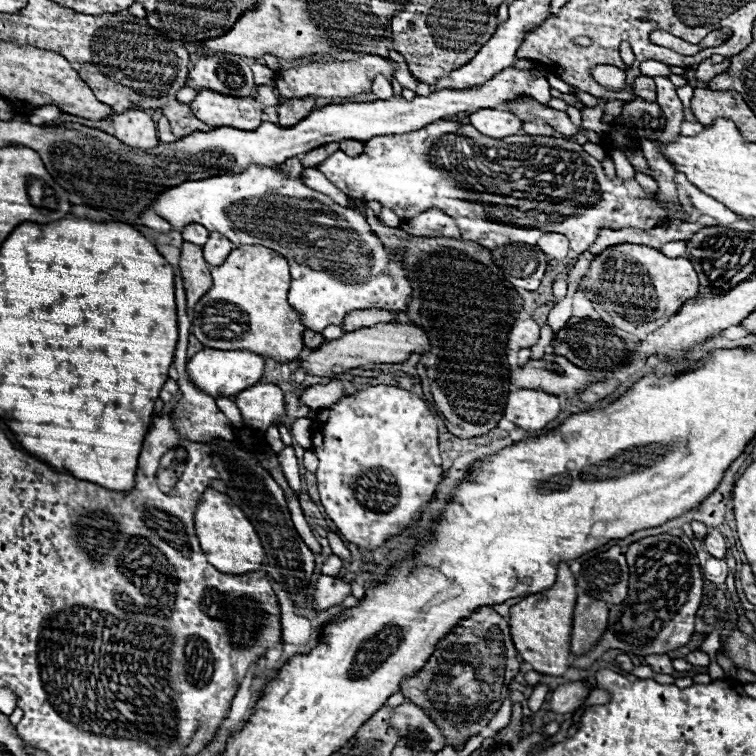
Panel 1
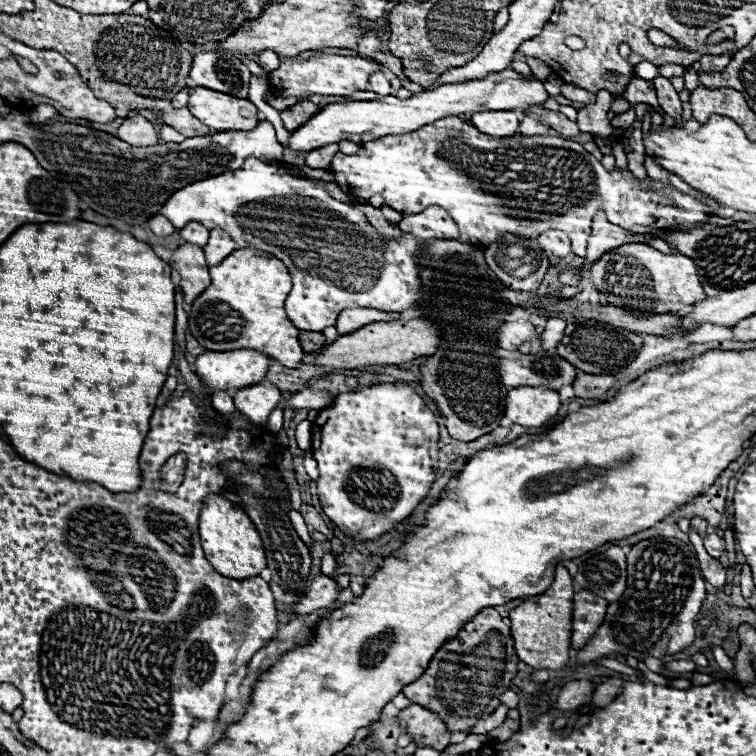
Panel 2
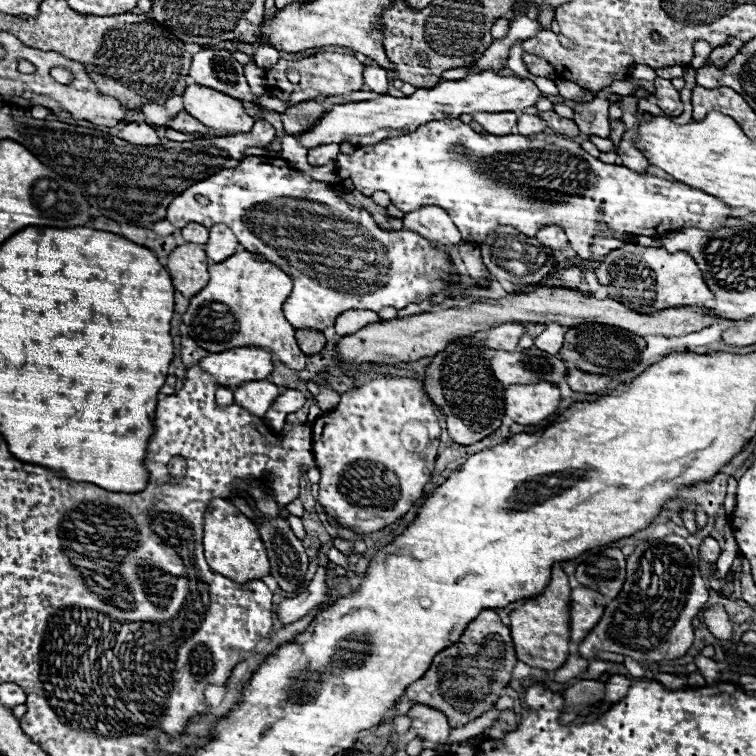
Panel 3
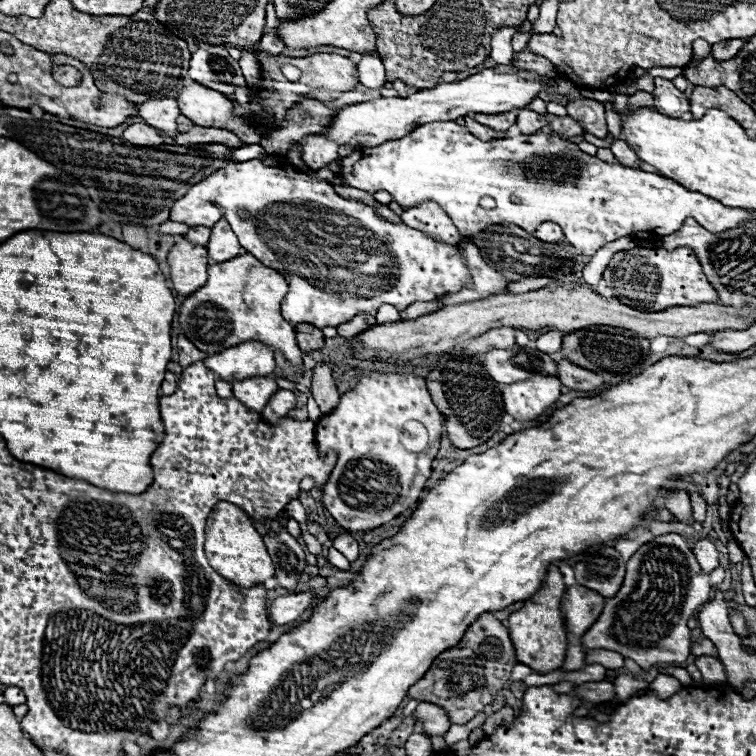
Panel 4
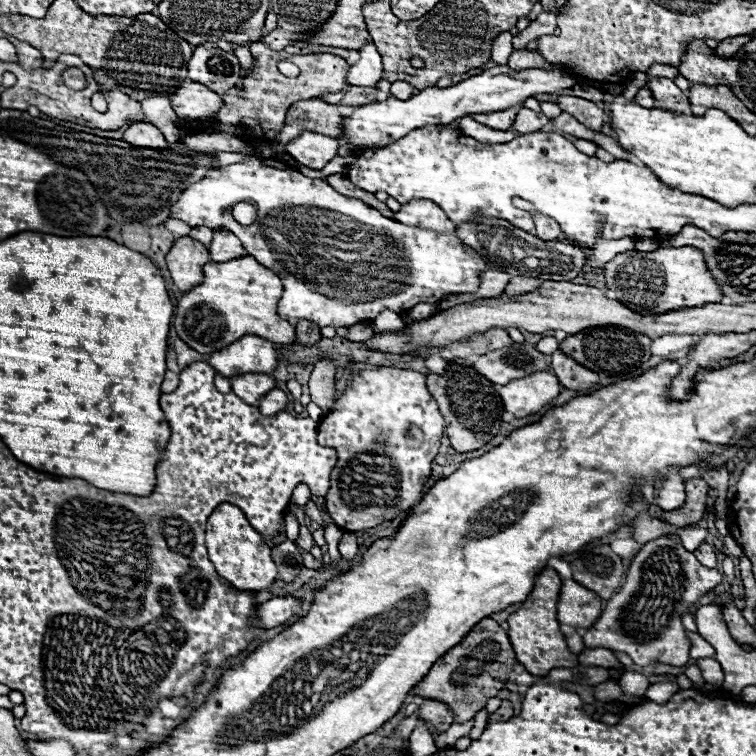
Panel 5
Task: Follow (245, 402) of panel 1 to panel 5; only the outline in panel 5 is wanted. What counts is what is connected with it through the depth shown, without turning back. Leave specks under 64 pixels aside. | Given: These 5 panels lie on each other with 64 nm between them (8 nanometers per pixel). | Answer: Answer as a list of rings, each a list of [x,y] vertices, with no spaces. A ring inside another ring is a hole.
[[[248,372],[248,376],[236,376],[236,380],[232,380],[232,392],[252,406],[256,406],[258,400],[274,386],[276,386],[276,380],[270,374],[264,376],[258,372]]]

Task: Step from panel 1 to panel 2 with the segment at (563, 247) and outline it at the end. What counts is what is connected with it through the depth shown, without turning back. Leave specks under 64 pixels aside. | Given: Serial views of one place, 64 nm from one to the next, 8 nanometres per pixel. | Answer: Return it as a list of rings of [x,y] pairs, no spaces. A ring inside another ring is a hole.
[[[548,230],[548,232],[542,232],[538,238],[538,244],[548,252],[548,254],[554,254],[554,256],[566,256],[570,252],[570,240],[564,232],[560,230]]]

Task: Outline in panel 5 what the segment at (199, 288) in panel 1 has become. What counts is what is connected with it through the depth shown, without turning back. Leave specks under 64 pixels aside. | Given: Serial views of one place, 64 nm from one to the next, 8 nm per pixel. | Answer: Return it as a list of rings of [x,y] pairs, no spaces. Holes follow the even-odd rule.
[[[190,236],[178,238],[166,256],[172,280],[182,292],[200,284],[200,280],[204,278],[202,266],[206,262],[210,262],[208,248],[198,240],[192,240]]]

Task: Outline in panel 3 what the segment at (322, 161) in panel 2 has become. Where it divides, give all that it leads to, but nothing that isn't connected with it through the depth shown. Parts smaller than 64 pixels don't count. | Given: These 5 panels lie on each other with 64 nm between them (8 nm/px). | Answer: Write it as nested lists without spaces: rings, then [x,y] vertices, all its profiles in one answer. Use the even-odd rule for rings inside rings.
[[[320,144],[316,148],[308,148],[308,162],[312,166],[324,166],[328,162],[334,162],[338,156],[336,144]]]

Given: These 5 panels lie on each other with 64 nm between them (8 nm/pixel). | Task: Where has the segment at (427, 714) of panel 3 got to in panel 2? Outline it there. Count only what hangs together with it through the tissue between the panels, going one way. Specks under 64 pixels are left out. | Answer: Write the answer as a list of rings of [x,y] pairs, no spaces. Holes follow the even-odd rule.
[[[412,704],[404,710],[400,710],[398,714],[400,720],[406,720],[408,724],[408,734],[412,734],[412,742],[418,748],[436,748],[436,750],[444,750],[450,744],[450,732],[444,724],[444,720],[440,720],[440,716],[436,716],[434,712],[428,712],[428,708],[420,708],[418,704]]]

